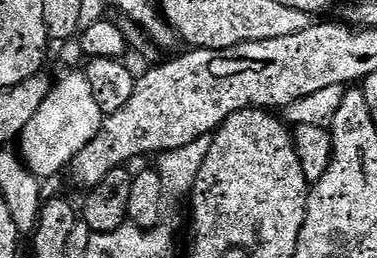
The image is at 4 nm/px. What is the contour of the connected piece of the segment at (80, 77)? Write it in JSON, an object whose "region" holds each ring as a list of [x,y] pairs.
{"region":[[[85,73],[66,74],[70,75],[51,86],[48,97],[42,102],[40,109],[36,109],[36,117],[32,117],[28,125],[24,125],[16,143],[28,170],[43,181],[49,180],[49,175],[65,172],[80,149],[84,149],[84,145],[88,145],[88,141],[92,141],[92,137],[96,137],[96,133],[100,133],[102,128],[104,116],[100,105],[96,105],[92,88],[88,86],[88,77]]]}

